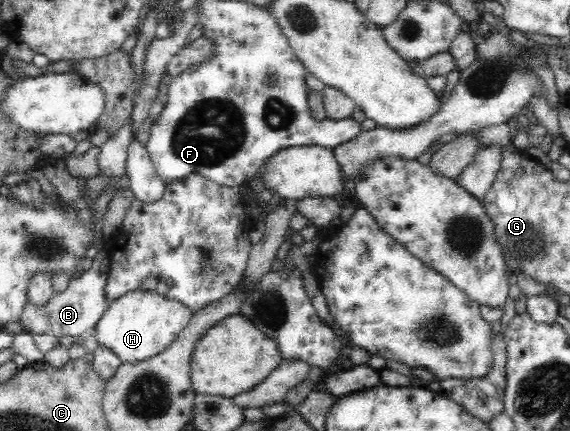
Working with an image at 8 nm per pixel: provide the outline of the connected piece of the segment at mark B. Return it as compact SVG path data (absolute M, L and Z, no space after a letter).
M107 247L103 248L91 262L87 263L83 273L69 282L67 290L62 294L53 294L50 304L44 308L35 306L28 301L22 312L22 325L24 331L36 334L50 334L54 337L71 336L80 337L83 333L92 332L108 307L106 299L106 283L108 279L109 253Z

